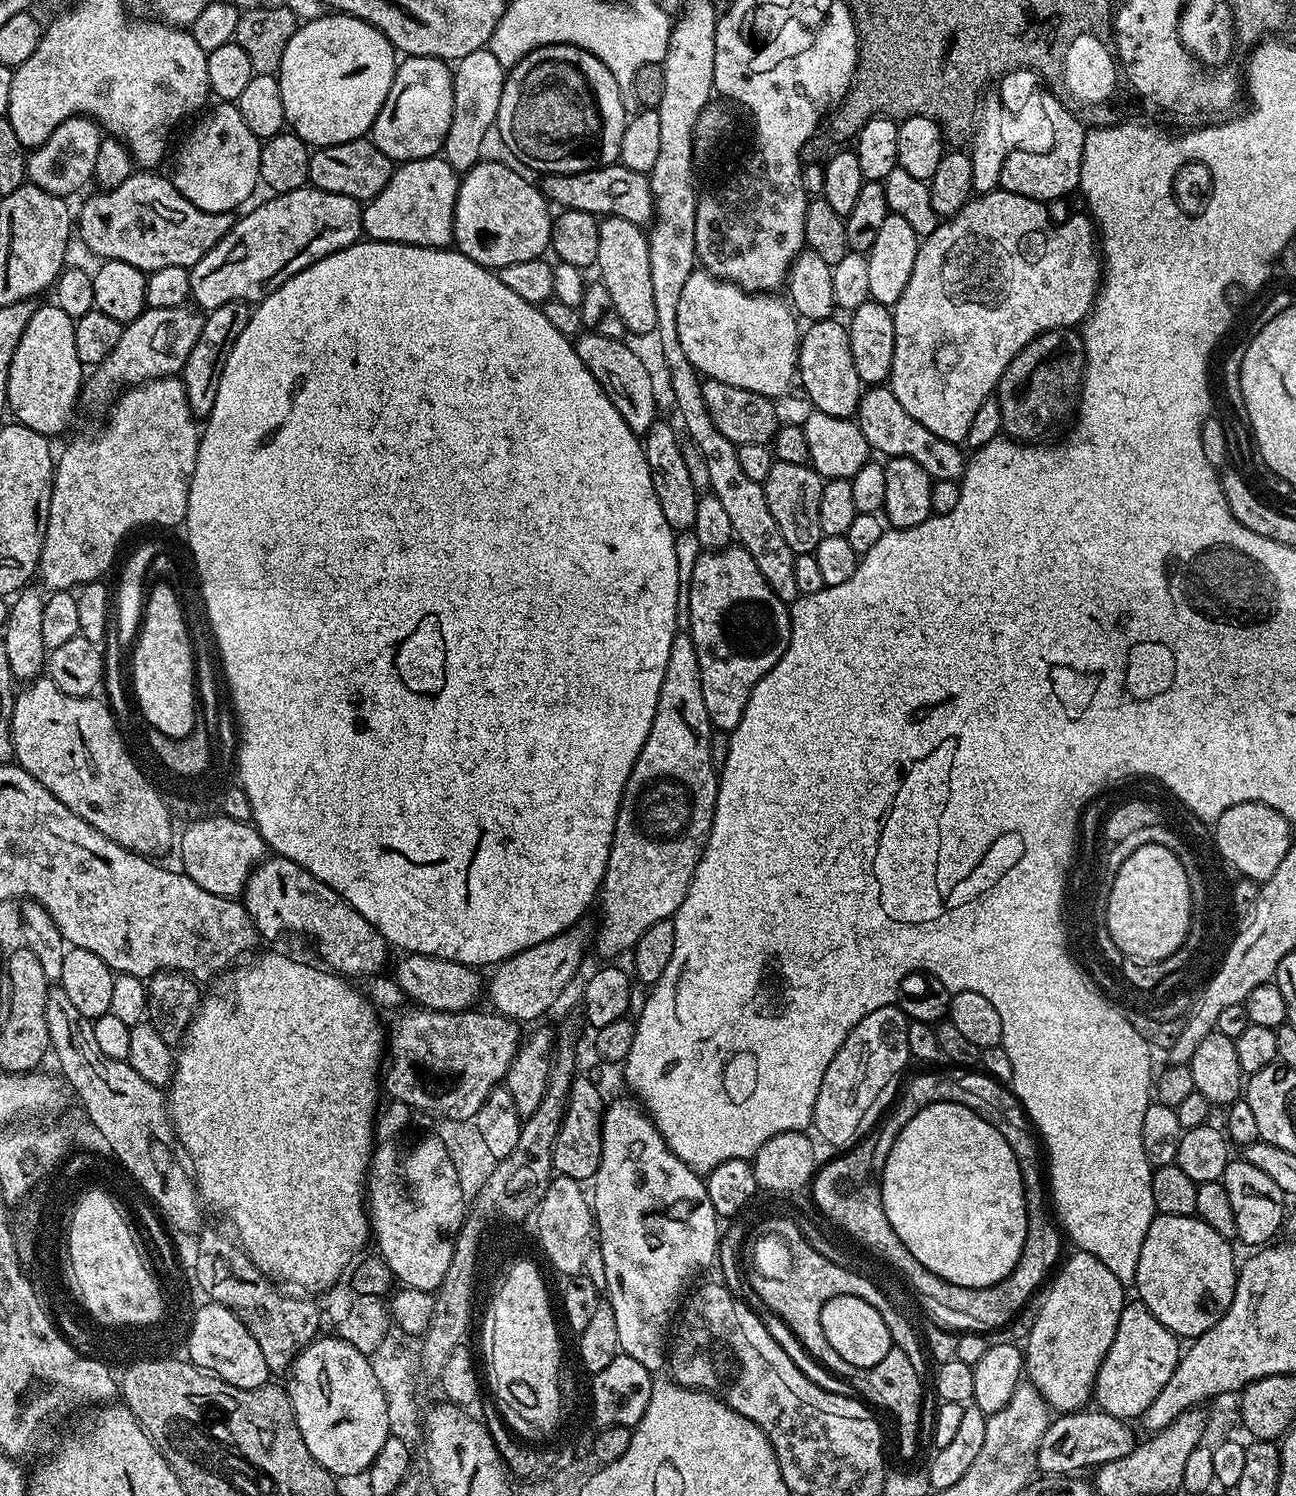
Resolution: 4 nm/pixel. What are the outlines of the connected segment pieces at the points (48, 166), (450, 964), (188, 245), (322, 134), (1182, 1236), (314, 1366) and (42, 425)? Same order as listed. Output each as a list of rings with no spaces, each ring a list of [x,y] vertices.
[[[71,116],[62,126],[46,138],[46,142],[37,144],[35,148],[28,152],[28,180],[34,186],[46,190],[55,196],[71,197],[71,192],[76,192],[87,180],[91,181],[94,177],[94,161],[98,158],[98,146],[102,139],[102,129],[95,120],[86,116]]]
[[[410,952],[399,957],[394,978],[405,997],[413,1005],[429,1012],[466,1012],[477,1007],[476,1004],[486,992],[486,980],[477,969],[469,964],[459,964],[453,960],[434,958],[426,954]]]
[[[136,170],[132,175],[126,178],[126,182],[122,182],[118,186],[101,191],[101,196],[92,196],[84,205],[81,206],[80,212],[78,208],[78,236],[84,239],[84,244],[93,252],[94,255],[100,256],[104,260],[121,260],[126,262],[130,266],[139,268],[141,272],[147,274],[154,270],[162,270],[162,266],[182,266],[186,269],[192,269],[192,267],[198,263],[212,247],[218,245],[218,242],[222,238],[226,237],[226,234],[232,228],[234,223],[234,216],[232,212],[207,212],[206,210],[198,210],[198,206],[194,206],[194,202],[190,202],[186,199],[180,191],[172,185],[171,179],[167,175],[155,176],[157,173],[152,170]]]
[[[321,14],[317,20],[301,23],[296,29],[294,38],[290,38],[290,43],[286,46],[286,54],[282,54],[282,66],[278,73],[280,89],[282,90],[282,110],[284,111],[287,127],[295,132],[297,136],[301,136],[305,144],[316,148],[325,148],[331,144],[341,144],[342,142],[350,142],[351,140],[367,137],[371,133],[373,122],[378,118],[378,114],[390,94],[390,86],[394,82],[397,63],[398,53],[390,41],[373,24],[359,20],[357,16]]]
[[[1157,1214],[1150,1222],[1150,1230],[1146,1230],[1146,1238],[1142,1238],[1142,1254],[1138,1254],[1138,1270],[1136,1271],[1136,1283],[1134,1291],[1137,1292],[1139,1303],[1145,1304],[1150,1314],[1154,1314],[1154,1318],[1158,1318],[1158,1322],[1162,1322],[1162,1326],[1166,1326],[1166,1330],[1170,1330],[1177,1338],[1195,1338],[1206,1334],[1206,1330],[1210,1330],[1222,1319],[1226,1314],[1226,1310],[1230,1306],[1230,1302],[1234,1298],[1234,1290],[1236,1289],[1236,1274],[1238,1271],[1238,1259],[1232,1253],[1229,1237],[1218,1234],[1218,1230],[1214,1230],[1210,1226],[1206,1226],[1206,1222],[1202,1222],[1200,1217],[1194,1216],[1175,1216],[1174,1214]]]
[[[321,1335],[301,1350],[298,1358],[292,1363],[286,1391],[292,1399],[294,1418],[302,1434],[302,1442],[306,1442],[310,1454],[314,1454],[317,1462],[327,1472],[332,1473],[333,1477],[356,1478],[352,1476],[358,1475],[359,1472],[360,1475],[367,1473],[374,1458],[378,1458],[378,1450],[382,1450],[382,1442],[388,1440],[390,1433],[387,1402],[371,1370],[367,1355],[360,1353],[340,1336],[329,1335]]]
[[[55,302],[41,303],[34,310],[30,322],[26,322],[26,330],[22,330],[22,338],[18,338],[18,350],[14,350],[14,358],[8,371],[8,403],[12,408],[15,423],[30,426],[30,430],[38,430],[38,434],[55,438],[72,420],[72,411],[76,408],[76,400],[82,396],[82,381],[86,376],[85,365],[80,363],[78,350],[74,350],[74,321]]]

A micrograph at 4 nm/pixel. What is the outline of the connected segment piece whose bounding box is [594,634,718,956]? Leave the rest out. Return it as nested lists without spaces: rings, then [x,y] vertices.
[[[677,634],[670,646],[670,662],[666,662],[666,674],[662,678],[662,690],[658,694],[658,706],[654,714],[654,722],[650,726],[650,734],[634,762],[634,770],[630,770],[630,778],[624,787],[624,793],[620,799],[620,809],[616,815],[614,826],[614,838],[610,846],[610,858],[604,871],[604,881],[600,884],[598,893],[598,905],[600,904],[600,925],[597,923],[594,928],[594,952],[600,956],[620,956],[631,953],[635,948],[638,938],[654,926],[654,922],[671,920],[675,916],[678,906],[686,898],[686,890],[692,881],[694,870],[700,861],[700,855],[704,853],[704,844],[710,834],[710,826],[714,822],[714,806],[718,794],[718,770],[711,764],[711,736],[714,729],[706,714],[706,698],[702,698],[702,674],[698,666],[698,654],[694,650],[694,642],[691,635]]]

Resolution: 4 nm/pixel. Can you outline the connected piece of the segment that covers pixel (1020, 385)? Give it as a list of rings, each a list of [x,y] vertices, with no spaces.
[[[1055,328],[1035,336],[1025,348],[1006,366],[998,382],[994,399],[1002,410],[1002,432],[1005,437],[1017,442],[1036,442],[1044,436],[1059,420],[1073,415],[1078,404],[1080,385],[1084,383],[1084,338],[1079,331],[1071,328]]]

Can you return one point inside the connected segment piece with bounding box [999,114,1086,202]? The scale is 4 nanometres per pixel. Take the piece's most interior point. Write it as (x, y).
(1044, 177)

